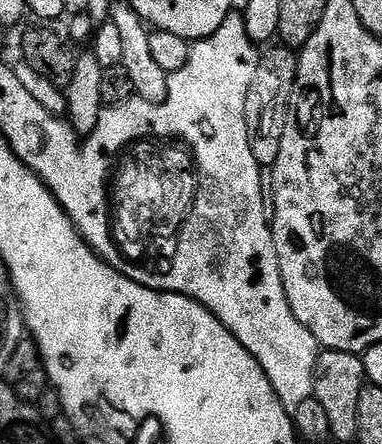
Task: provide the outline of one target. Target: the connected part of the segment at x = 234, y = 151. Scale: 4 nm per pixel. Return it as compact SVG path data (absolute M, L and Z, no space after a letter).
M227 18L221 24L221 28L217 28L217 32L213 32L208 38L198 39L192 45L189 52L189 60L185 64L185 68L181 68L176 74L170 75L170 93L173 96L168 96L162 100L152 100L150 98L132 96L128 102L116 102L108 105L103 113L99 115L95 130L89 135L90 140L84 141L81 145L81 153L79 158L83 158L85 165L83 171L89 176L101 176L105 172L105 154L117 150L123 142L127 142L129 138L141 136L141 134L149 134L149 132L159 132L159 134L183 134L185 140L190 140L193 144L193 150L197 150L197 158L202 162L202 173L204 178L201 178L201 193L197 196L197 205L194 211L187 217L189 229L185 230L183 237L181 256L183 257L181 265L181 281L178 283L177 290L180 294L188 294L190 298L195 298L203 305L215 313L216 316L223 319L224 323L229 324L230 329L238 334L240 338L245 340L247 350L262 364L264 372L271 378L275 391L279 393L284 399L292 400L296 398L297 401L303 402L308 397L309 399L315 393L315 369L319 363L319 356L321 347L318 340L315 338L315 333L312 332L311 327L306 322L301 321L289 304L287 293L285 292L285 284L281 276L281 264L277 256L277 248L275 247L275 237L271 231L271 223L269 221L269 206L263 203L263 190L265 194L265 174L259 165L257 156L253 156L253 152L249 148L249 132L247 131L247 121L245 120L245 100L249 96L249 84L253 84L253 76L257 76L257 64L259 63L259 56L261 53L260 47L251 41L248 34L245 40L237 38L237 40L227 40L227 32L229 30L231 21Z

